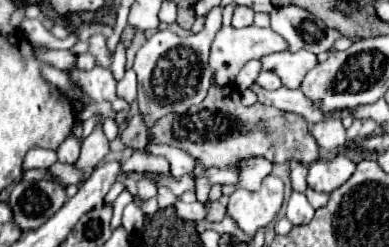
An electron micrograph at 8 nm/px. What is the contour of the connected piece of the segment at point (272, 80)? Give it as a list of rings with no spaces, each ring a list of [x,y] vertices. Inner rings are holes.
[[[261,72],[259,78],[257,78],[257,84],[261,88],[265,88],[265,90],[277,90],[277,88],[281,88],[279,78],[275,74],[271,74],[271,72]]]

